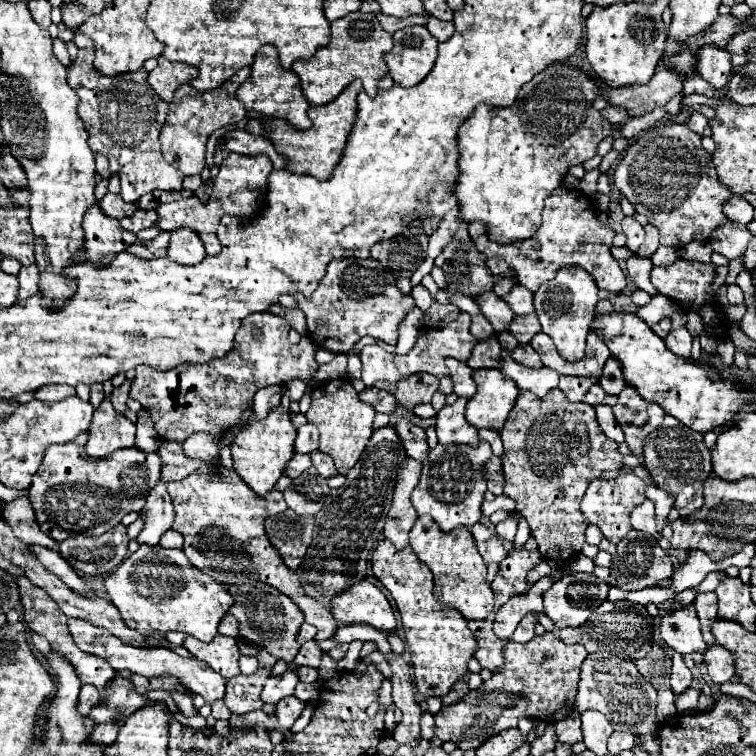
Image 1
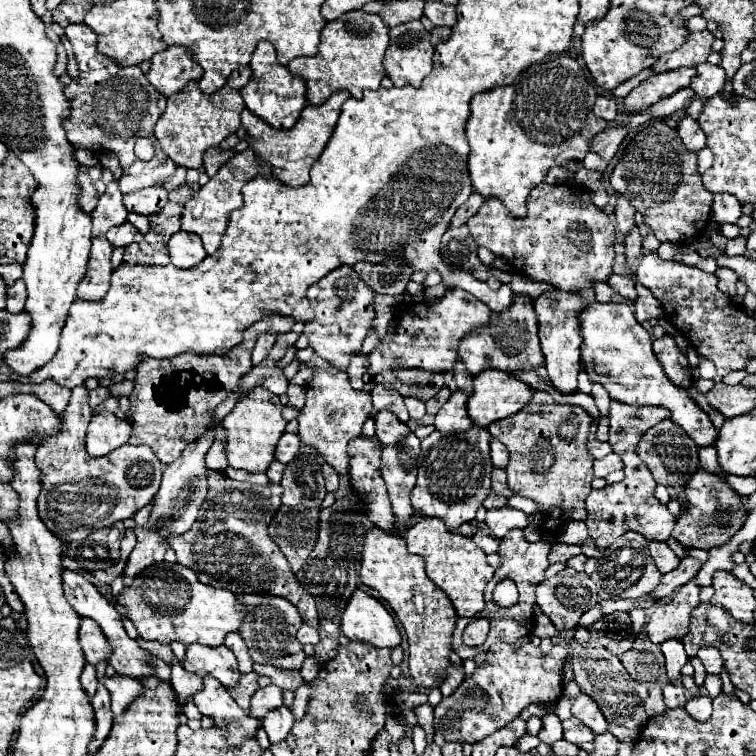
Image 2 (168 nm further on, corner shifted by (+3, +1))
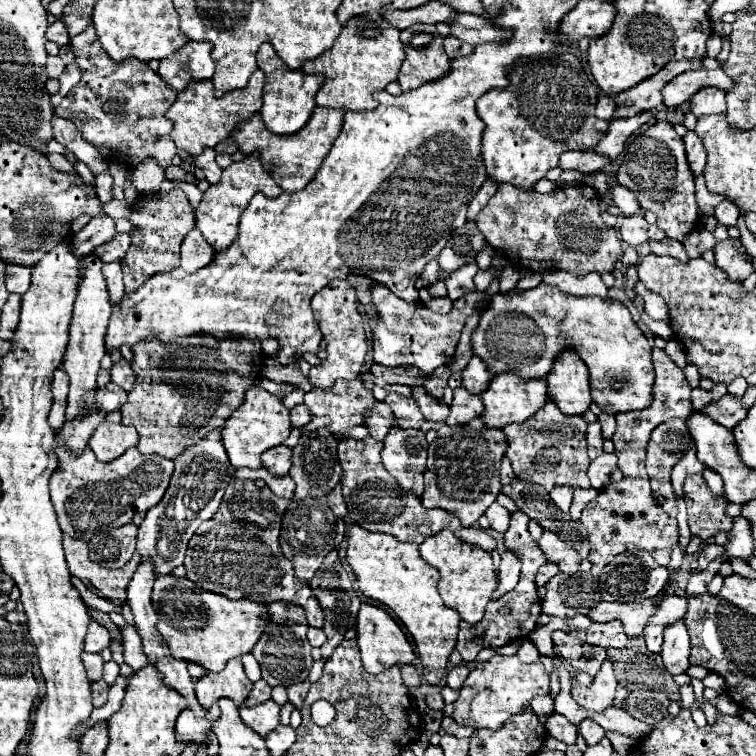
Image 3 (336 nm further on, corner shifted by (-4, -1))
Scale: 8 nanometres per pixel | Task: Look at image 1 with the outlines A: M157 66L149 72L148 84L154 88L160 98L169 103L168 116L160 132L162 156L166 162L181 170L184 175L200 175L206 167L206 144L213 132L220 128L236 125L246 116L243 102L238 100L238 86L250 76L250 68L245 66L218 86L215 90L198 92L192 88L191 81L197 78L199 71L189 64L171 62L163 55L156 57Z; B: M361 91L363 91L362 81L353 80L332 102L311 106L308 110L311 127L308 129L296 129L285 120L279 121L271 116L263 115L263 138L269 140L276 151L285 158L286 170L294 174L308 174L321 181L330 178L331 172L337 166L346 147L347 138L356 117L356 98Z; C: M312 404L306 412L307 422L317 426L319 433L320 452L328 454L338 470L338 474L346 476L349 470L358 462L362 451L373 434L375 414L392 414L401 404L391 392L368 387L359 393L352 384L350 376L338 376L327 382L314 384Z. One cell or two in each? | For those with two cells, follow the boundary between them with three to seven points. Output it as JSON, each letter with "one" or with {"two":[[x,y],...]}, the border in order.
{"A":{"two":[[188,84],[182,83],[173,92],[169,103]]},"B":"one","C":{"two":[[359,393],[358,396],[368,403],[376,413]]}}

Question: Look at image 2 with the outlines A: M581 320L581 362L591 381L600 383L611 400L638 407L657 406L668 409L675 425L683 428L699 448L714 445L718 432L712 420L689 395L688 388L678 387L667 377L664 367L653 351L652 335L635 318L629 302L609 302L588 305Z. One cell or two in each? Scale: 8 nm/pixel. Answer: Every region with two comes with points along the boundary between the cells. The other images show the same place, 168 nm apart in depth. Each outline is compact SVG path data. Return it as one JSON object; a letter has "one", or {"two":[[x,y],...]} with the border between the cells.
{"A":"one"}

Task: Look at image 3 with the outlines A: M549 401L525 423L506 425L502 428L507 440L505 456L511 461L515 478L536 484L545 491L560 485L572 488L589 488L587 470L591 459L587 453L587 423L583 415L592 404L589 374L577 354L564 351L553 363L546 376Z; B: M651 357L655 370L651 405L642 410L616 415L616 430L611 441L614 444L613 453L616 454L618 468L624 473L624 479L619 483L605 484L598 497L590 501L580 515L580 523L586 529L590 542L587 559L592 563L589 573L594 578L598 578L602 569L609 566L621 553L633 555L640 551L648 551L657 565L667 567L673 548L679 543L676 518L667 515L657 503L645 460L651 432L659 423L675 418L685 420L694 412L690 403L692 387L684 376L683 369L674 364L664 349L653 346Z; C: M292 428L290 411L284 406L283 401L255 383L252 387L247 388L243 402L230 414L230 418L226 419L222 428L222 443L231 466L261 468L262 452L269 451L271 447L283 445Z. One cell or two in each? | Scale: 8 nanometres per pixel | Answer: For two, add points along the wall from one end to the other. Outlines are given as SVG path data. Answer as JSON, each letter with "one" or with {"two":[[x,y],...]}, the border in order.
{"A":{"two":[[549,401],[552,401],[564,414],[582,416]]},"B":"one","C":"one"}

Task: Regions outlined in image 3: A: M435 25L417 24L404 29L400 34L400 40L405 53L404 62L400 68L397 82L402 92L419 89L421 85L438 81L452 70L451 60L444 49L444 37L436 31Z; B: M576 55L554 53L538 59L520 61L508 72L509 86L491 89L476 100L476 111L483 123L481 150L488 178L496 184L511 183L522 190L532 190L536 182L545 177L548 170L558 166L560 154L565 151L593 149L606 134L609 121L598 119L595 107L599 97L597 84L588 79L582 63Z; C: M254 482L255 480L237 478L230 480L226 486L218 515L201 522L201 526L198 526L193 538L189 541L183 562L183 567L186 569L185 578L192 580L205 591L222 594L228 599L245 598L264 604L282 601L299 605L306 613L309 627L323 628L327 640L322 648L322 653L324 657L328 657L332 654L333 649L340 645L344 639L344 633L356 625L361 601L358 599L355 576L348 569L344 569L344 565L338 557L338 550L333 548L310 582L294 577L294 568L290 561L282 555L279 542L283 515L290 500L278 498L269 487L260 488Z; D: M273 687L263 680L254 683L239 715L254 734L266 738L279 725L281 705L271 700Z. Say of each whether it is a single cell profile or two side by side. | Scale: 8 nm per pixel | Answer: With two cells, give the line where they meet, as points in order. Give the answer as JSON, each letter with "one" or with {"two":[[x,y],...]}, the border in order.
{"A":"one","B":"one","C":{"two":[[309,582],[309,586],[323,612],[323,627]]},"D":{"two":[[270,700],[255,706],[243,706]]}}

